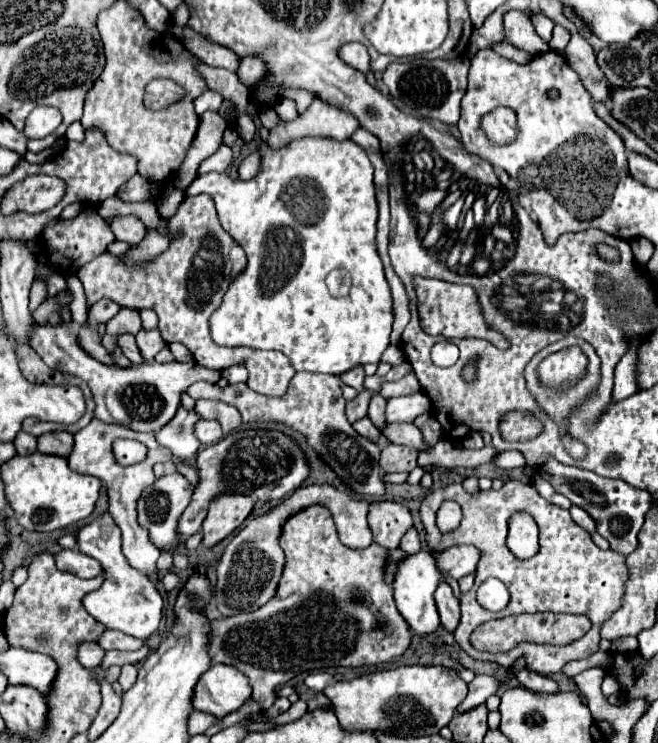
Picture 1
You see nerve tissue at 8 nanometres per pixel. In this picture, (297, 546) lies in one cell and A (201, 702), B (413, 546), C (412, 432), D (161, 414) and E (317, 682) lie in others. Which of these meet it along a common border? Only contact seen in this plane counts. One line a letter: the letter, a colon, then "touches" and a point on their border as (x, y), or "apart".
A: touches (240, 672)
B: touches (404, 535)
C: apart
D: apart
E: touches (320, 670)

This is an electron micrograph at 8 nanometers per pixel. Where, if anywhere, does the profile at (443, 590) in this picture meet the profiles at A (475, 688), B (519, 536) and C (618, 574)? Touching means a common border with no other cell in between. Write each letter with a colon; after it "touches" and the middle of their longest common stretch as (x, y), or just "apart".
A: apart
B: apart
C: touches (460, 616)

